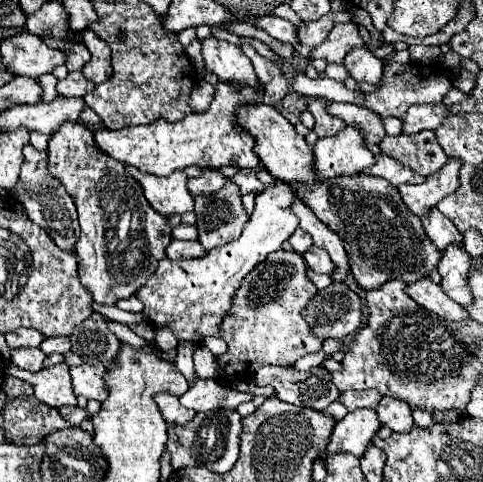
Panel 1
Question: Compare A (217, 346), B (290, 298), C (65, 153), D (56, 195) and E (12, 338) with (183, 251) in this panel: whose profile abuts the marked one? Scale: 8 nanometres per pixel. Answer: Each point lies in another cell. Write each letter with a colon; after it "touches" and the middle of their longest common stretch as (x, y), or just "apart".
A: apart
B: apart
C: touches (167, 247)
D: apart
E: apart

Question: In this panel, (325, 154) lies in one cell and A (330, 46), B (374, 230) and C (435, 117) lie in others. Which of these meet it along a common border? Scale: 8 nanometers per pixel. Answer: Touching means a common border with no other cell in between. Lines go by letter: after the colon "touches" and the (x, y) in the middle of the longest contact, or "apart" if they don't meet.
A: apart
B: touches (334, 176)
C: apart

